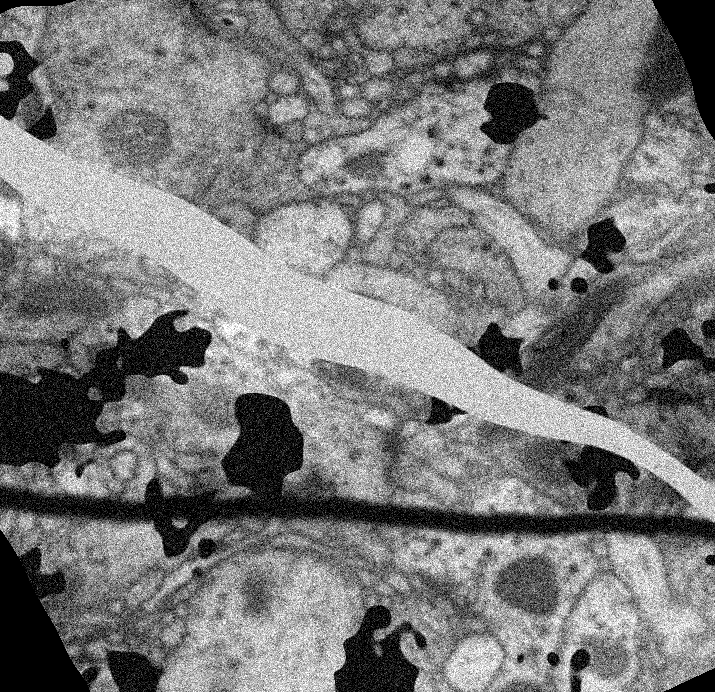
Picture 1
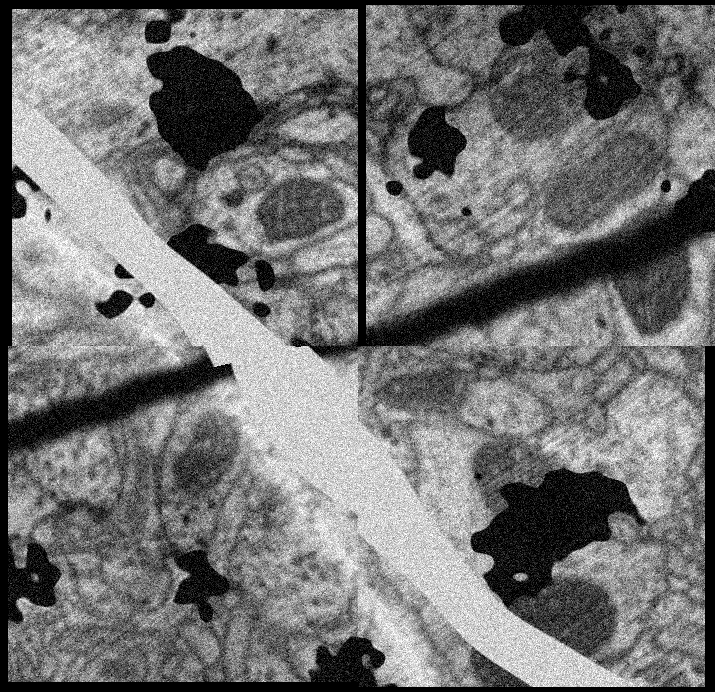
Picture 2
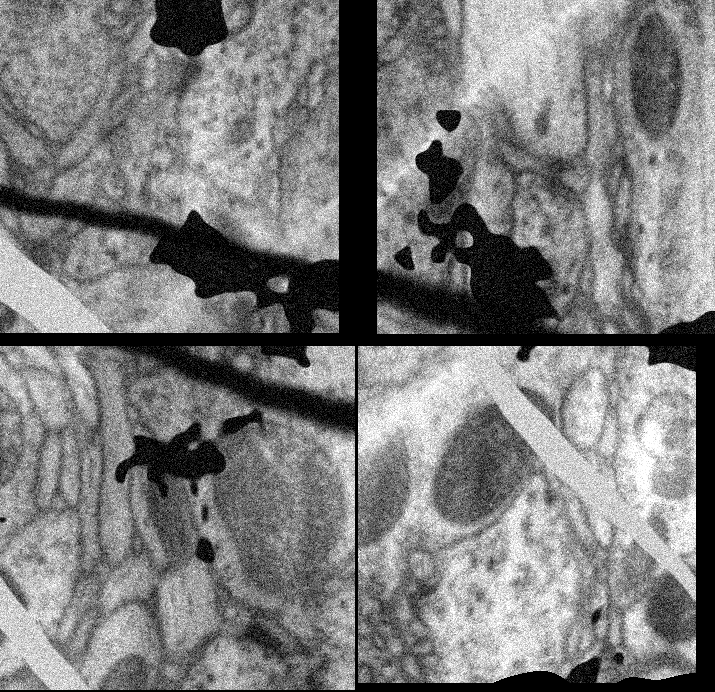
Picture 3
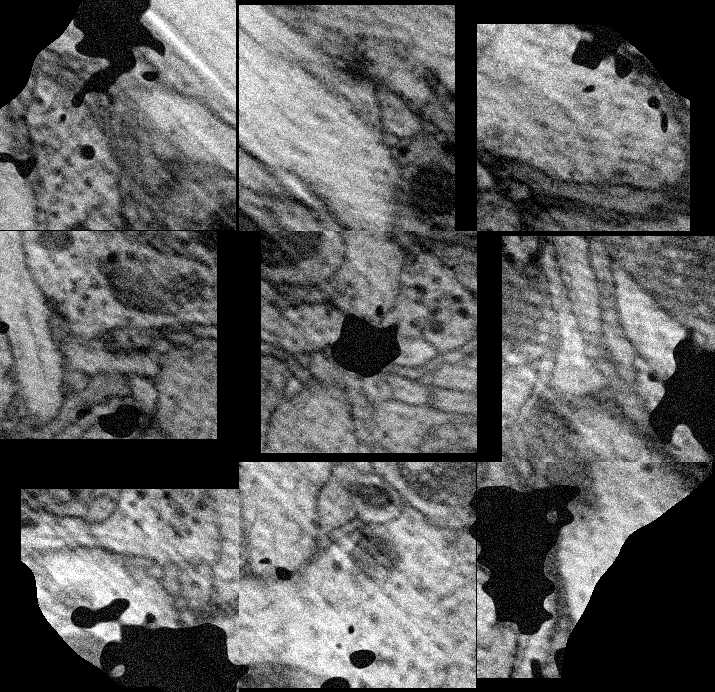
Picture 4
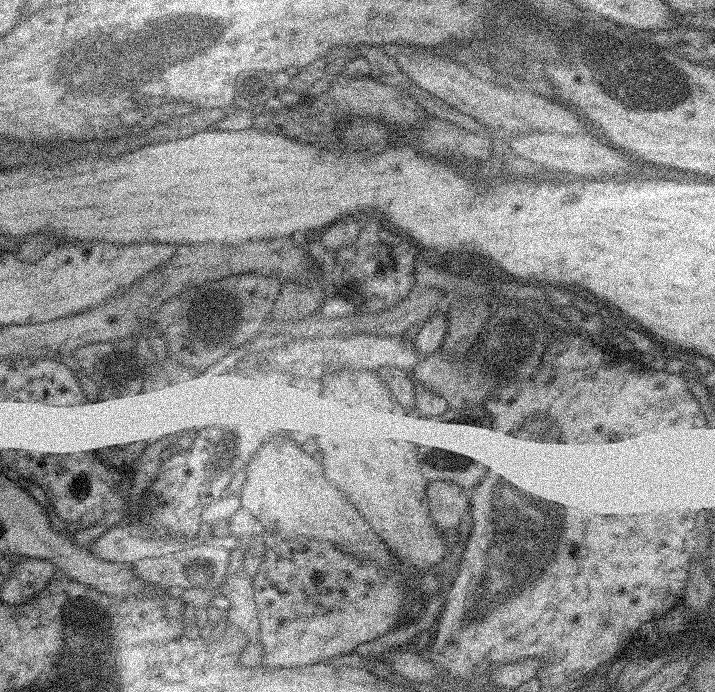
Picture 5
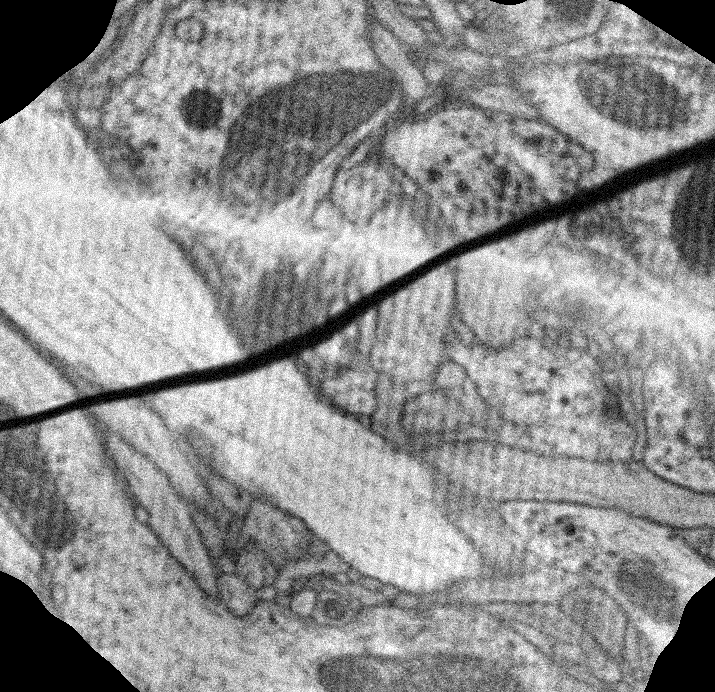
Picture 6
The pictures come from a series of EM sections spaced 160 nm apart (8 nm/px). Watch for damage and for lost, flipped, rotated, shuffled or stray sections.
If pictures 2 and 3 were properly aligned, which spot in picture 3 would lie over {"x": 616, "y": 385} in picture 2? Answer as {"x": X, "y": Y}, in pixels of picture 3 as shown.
{"x": 582, "y": 587}

